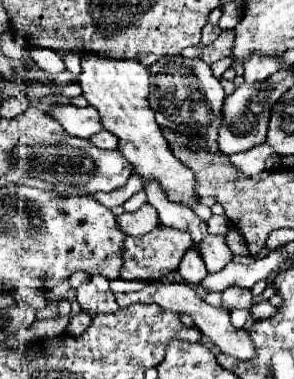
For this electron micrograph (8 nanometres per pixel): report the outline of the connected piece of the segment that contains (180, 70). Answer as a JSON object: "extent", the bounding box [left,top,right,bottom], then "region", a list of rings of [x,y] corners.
{"extent":[149,56,225,152],"region":[[[163,56],[149,68],[151,72],[151,94],[149,102],[161,128],[175,130],[199,142],[205,152],[221,152],[217,144],[217,132],[221,128],[221,108],[225,92],[221,82],[211,74],[211,68],[197,58]]]}

